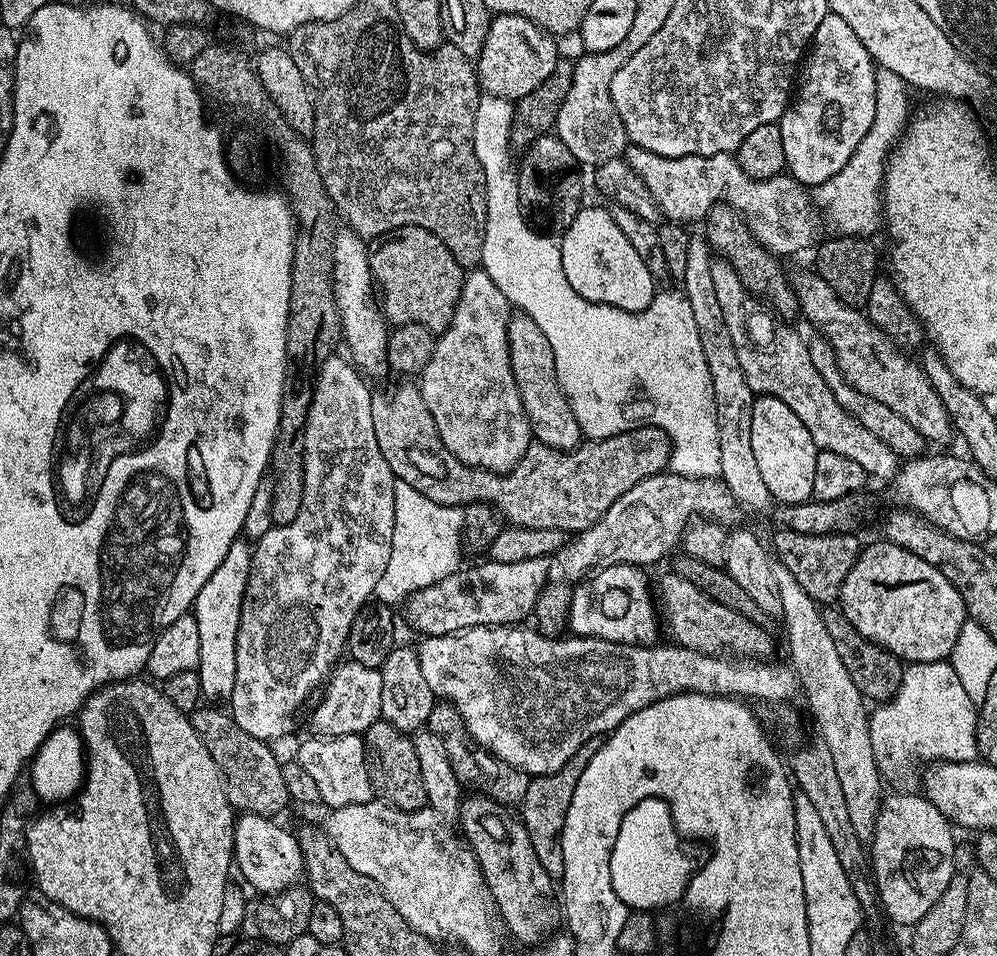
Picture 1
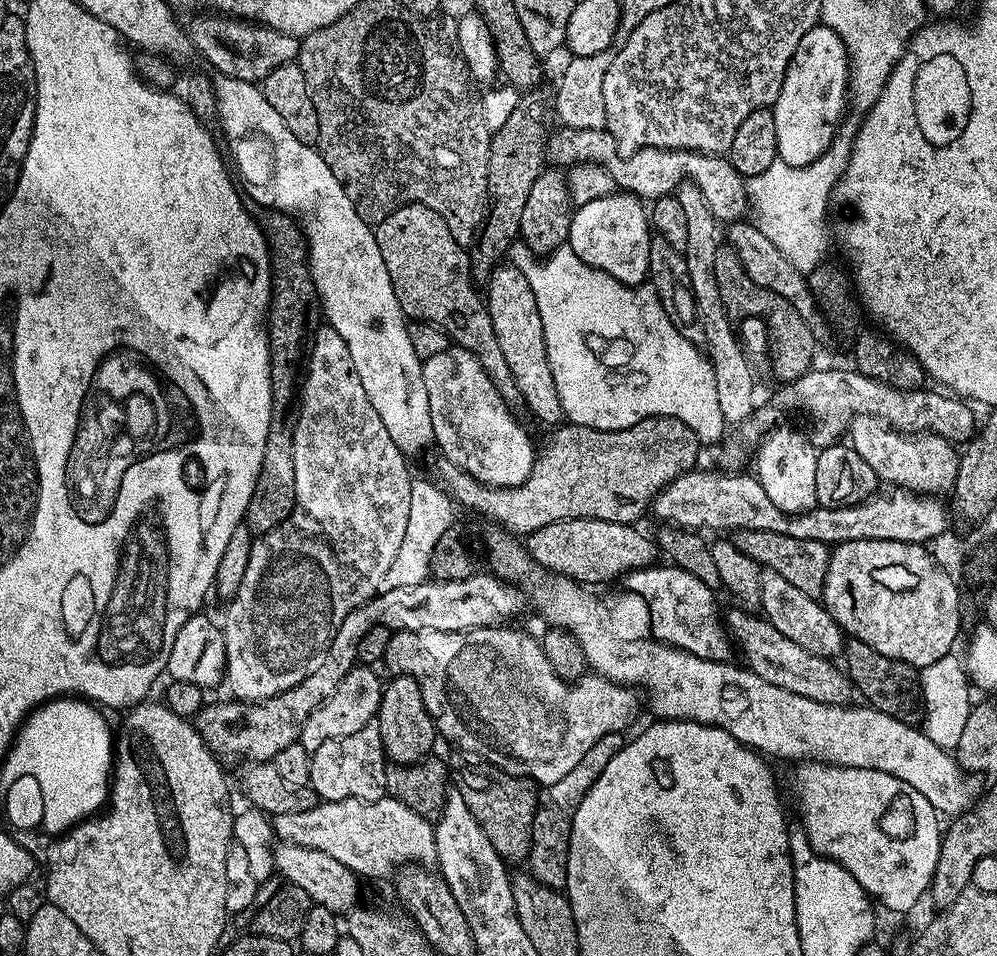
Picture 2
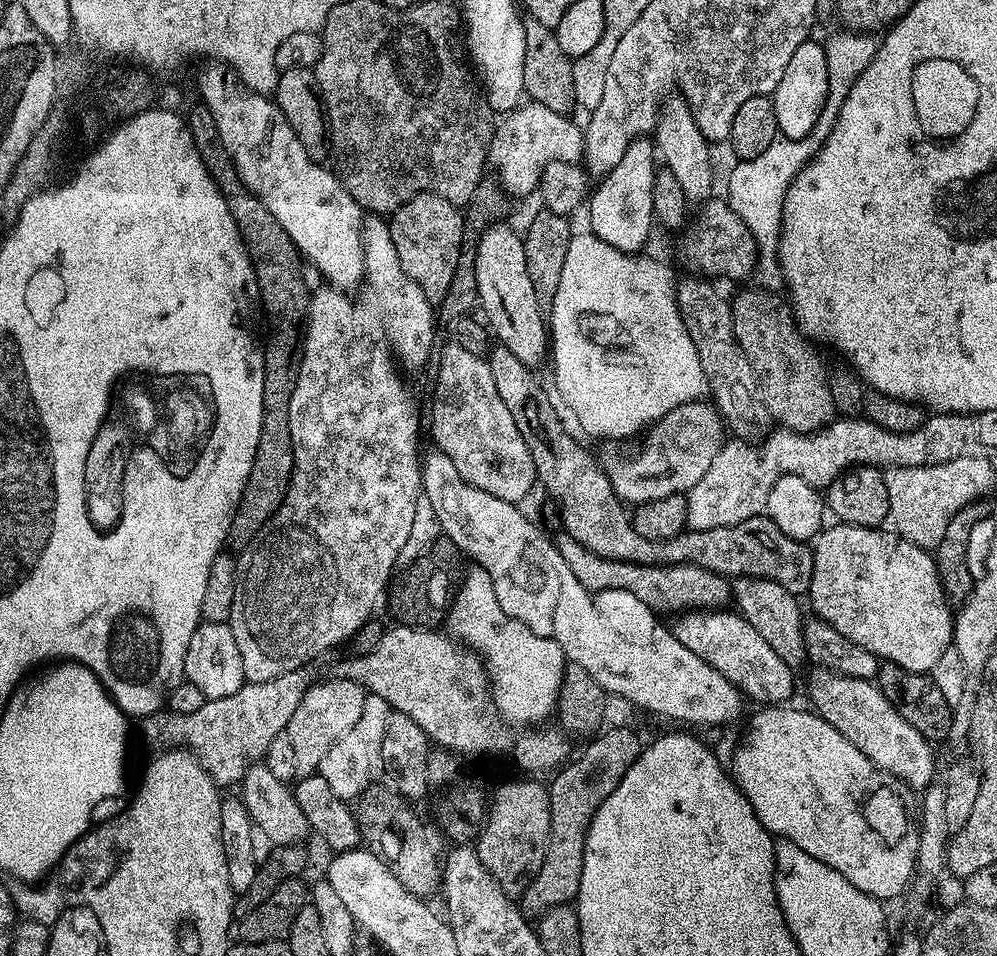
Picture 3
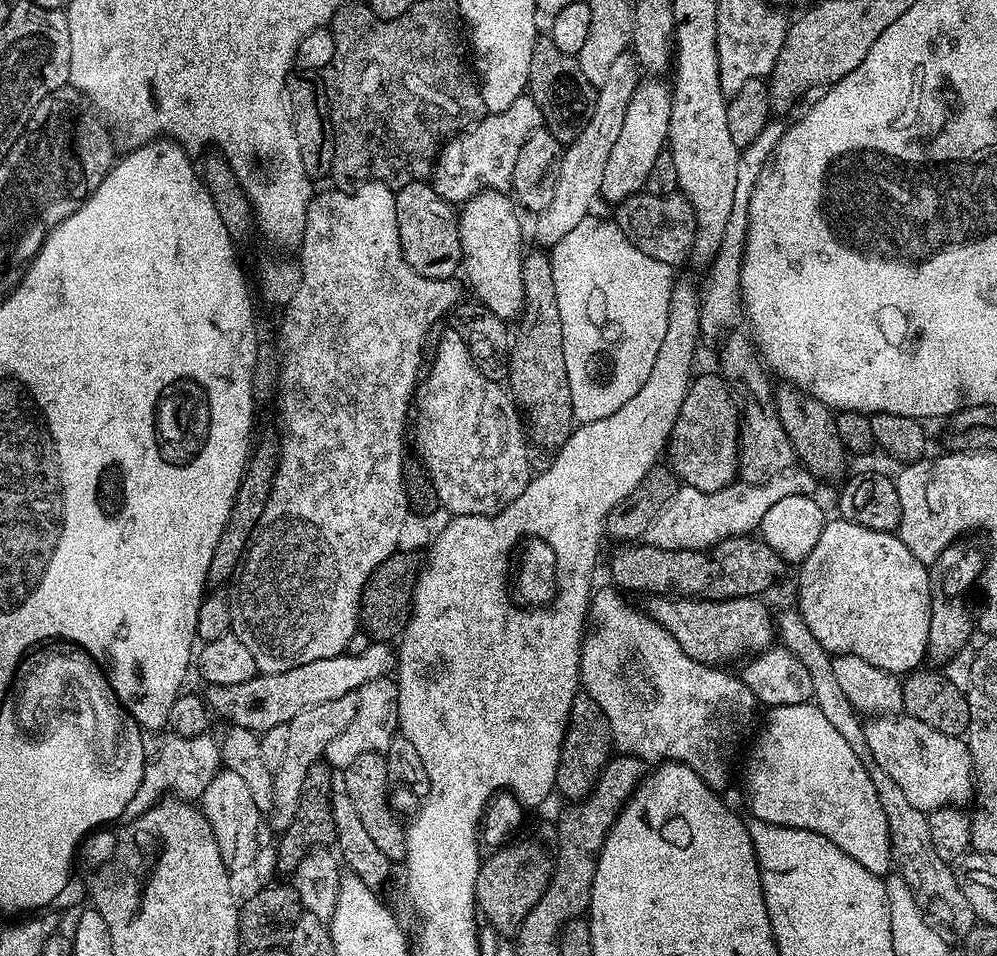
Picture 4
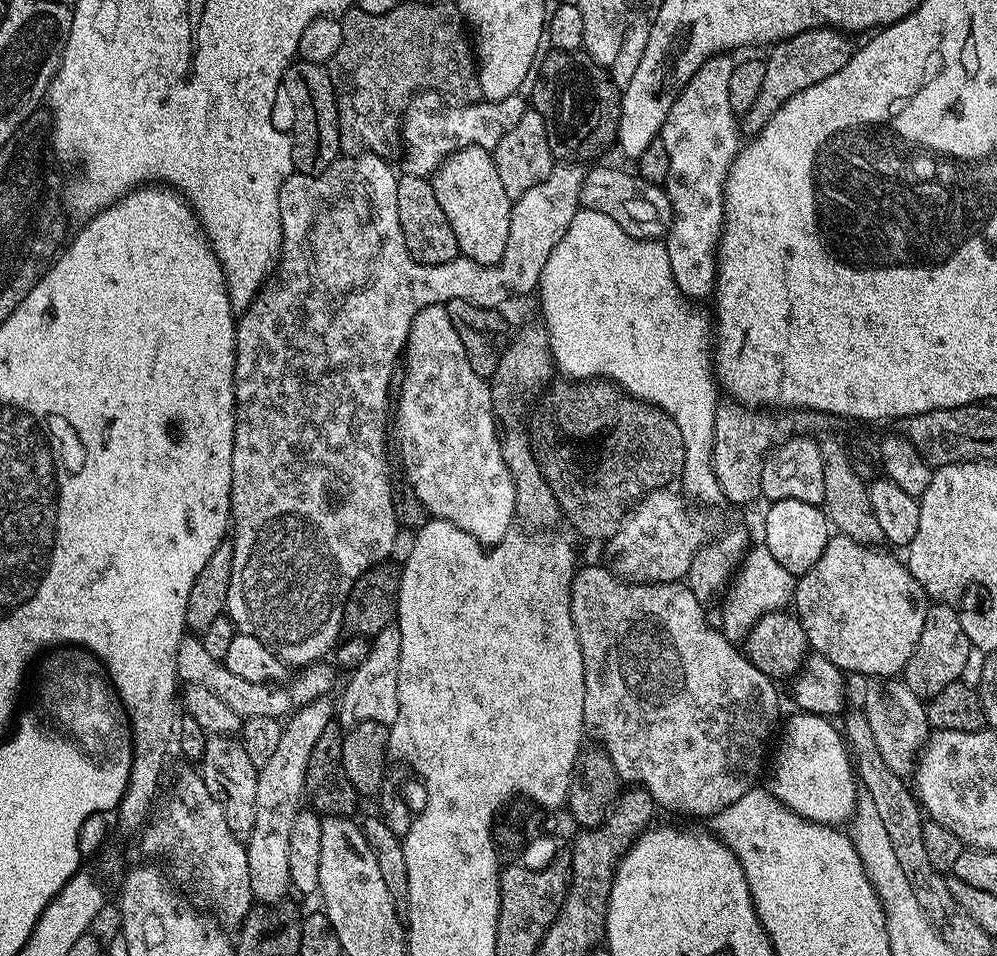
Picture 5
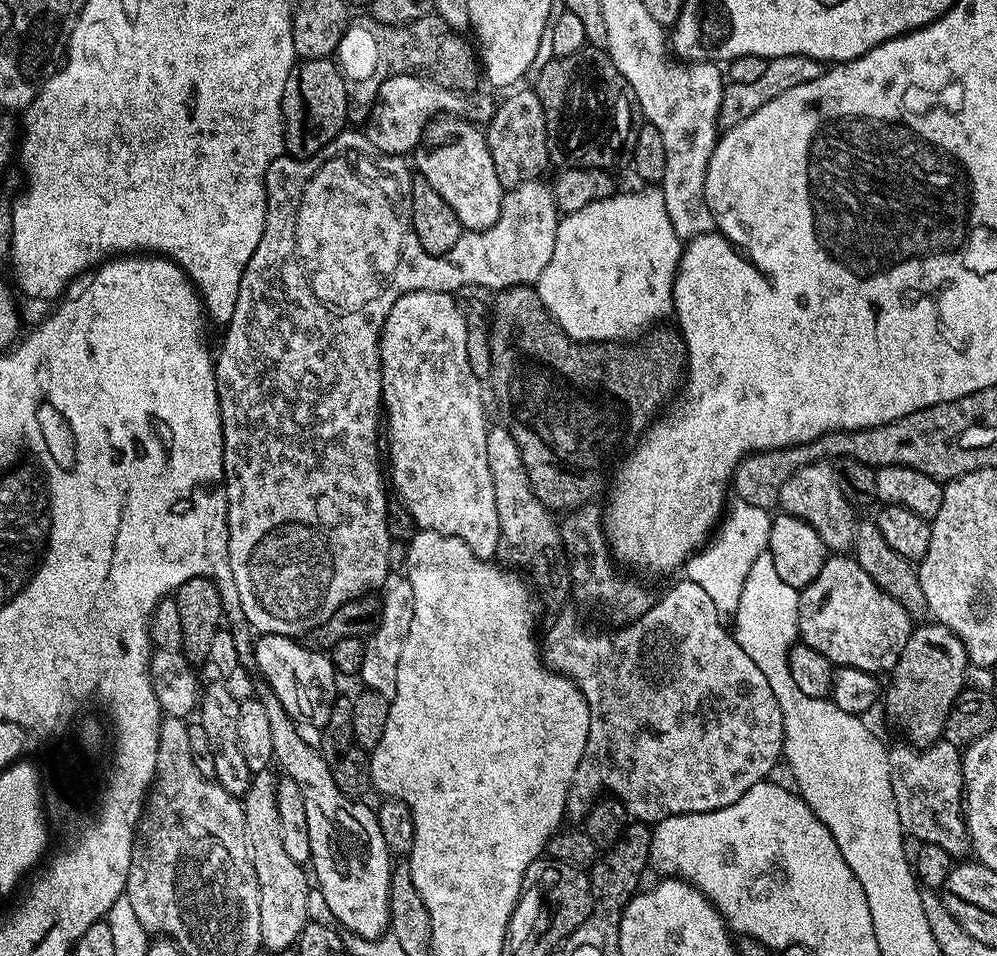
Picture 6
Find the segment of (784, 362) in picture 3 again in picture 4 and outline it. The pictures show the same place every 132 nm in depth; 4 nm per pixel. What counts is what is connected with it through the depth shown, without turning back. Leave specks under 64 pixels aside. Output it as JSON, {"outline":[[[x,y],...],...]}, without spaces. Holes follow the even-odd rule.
{"outline":[[[787,382],[781,383],[775,389],[774,397],[777,418],[781,420],[789,436],[799,463],[817,478],[838,475],[844,468],[846,453],[842,446],[842,438],[838,438],[838,426],[833,409],[818,398],[814,398],[809,392],[804,392],[796,385]]]}

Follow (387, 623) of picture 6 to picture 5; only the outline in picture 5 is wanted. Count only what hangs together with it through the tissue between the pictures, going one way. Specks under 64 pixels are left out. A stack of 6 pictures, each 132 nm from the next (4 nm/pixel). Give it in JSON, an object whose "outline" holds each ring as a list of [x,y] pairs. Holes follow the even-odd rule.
{"outline":[[[399,623],[387,624],[378,634],[371,637],[369,654],[362,666],[358,666],[347,677],[348,685],[344,688],[344,712],[349,716],[349,721],[361,724],[362,722],[382,722],[392,725],[398,718],[398,662],[402,658],[402,634]]]}

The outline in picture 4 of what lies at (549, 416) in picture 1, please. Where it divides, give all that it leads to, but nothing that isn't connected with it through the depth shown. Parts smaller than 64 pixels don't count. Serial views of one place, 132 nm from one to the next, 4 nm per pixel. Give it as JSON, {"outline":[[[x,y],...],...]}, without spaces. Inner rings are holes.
{"outline":[[[483,190],[470,197],[458,212],[460,245],[464,255],[463,275],[468,275],[468,284],[476,295],[473,297],[505,322],[515,321],[524,310],[522,262],[526,247],[520,233],[519,214],[513,197],[507,191],[493,190]]]}

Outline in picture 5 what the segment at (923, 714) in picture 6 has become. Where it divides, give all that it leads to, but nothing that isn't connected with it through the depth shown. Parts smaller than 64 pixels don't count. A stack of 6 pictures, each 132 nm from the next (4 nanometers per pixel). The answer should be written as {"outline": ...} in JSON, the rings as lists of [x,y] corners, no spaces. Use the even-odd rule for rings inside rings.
{"outline":[[[933,603],[926,614],[926,622],[922,622],[922,634],[918,638],[918,646],[914,646],[914,654],[906,662],[902,679],[914,694],[921,698],[933,698],[951,683],[959,681],[966,665],[966,658],[973,648],[970,638],[966,638],[966,630],[962,630],[960,616],[949,604]]]}

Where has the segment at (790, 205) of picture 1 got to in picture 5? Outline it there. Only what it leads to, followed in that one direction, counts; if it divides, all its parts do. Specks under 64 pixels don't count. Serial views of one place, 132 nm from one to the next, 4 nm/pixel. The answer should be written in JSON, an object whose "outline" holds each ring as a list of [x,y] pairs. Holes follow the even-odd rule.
{"outline":[[[424,90],[424,177],[429,177],[441,161],[452,152],[470,145],[478,145],[488,151],[495,149],[502,135],[522,118],[528,107],[527,99],[521,93],[510,95],[498,101],[471,101],[464,105],[454,104],[452,108],[437,108],[431,93]]]}

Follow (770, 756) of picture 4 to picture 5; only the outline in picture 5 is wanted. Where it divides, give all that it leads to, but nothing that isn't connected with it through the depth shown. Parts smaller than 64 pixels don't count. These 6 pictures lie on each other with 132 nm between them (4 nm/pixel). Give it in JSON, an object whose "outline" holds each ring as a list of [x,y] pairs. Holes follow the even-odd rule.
{"outline":[[[801,711],[795,715],[789,718],[788,725],[787,720],[783,725],[784,741],[776,756],[770,790],[788,808],[808,820],[819,824],[843,825],[843,820],[845,823],[853,815],[858,803],[858,776],[845,737],[837,725],[836,728],[832,725],[835,723],[829,717]]]}

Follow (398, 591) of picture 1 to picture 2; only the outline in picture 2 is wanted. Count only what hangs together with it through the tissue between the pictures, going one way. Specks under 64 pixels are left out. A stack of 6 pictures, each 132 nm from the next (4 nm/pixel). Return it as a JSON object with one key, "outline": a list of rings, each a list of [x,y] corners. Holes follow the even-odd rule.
{"outline":[[[420,478],[413,479],[410,490],[410,518],[406,521],[406,535],[402,537],[402,546],[390,562],[390,570],[386,570],[386,578],[382,578],[380,591],[394,590],[398,586],[418,586],[429,579],[432,570],[434,546],[438,546],[438,538],[446,534],[446,530],[454,527],[452,520],[454,501],[438,484],[430,484]]]}

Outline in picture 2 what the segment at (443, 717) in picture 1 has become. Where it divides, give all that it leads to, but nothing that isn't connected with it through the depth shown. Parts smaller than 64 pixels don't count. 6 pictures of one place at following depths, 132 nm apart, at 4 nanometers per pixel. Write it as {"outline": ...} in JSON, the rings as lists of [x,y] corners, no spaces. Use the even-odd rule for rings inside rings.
{"outline":[[[487,762],[472,763],[476,764],[464,764],[457,770],[455,791],[460,793],[501,859],[505,862],[527,861],[536,813],[536,781],[526,776],[515,776]]]}

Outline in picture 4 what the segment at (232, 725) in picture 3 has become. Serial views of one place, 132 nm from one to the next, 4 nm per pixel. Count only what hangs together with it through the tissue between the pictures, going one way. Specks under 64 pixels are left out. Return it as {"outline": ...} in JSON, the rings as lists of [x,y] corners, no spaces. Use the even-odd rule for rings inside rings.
{"outline":[[[152,734],[144,741],[144,769],[142,782],[127,810],[129,817],[135,818],[148,808],[153,808],[158,800],[168,797],[189,802],[199,801],[200,795],[210,786],[210,782],[222,771],[220,746],[215,735],[177,736],[175,734]]]}

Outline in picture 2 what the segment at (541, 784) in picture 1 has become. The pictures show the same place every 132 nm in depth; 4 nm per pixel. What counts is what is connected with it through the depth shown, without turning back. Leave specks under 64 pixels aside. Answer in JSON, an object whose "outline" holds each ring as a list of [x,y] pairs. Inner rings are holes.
{"outline":[[[621,733],[606,734],[586,750],[586,755],[582,757],[582,762],[570,770],[570,774],[565,774],[563,778],[558,778],[558,782],[543,785],[539,789],[536,797],[536,813],[534,814],[534,826],[532,827],[532,845],[528,851],[526,868],[529,873],[539,883],[552,889],[563,889],[566,882],[566,862],[568,861],[568,843],[570,842],[570,830],[574,822],[574,814],[586,798],[586,790],[594,786],[598,774],[606,770],[606,762],[618,754],[618,750],[626,743],[625,737]]]}

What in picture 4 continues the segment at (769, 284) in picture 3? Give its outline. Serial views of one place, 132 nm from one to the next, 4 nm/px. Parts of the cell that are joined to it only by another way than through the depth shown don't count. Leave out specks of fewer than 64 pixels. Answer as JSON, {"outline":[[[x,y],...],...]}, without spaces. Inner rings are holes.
{"outline":[[[768,123],[750,142],[750,146],[742,149],[738,158],[738,182],[734,185],[734,204],[730,210],[730,218],[726,218],[726,234],[722,234],[720,248],[710,261],[712,269],[708,272],[708,281],[702,288],[702,299],[700,305],[700,335],[706,341],[719,341],[725,335],[726,329],[735,329],[736,323],[741,323],[744,316],[744,306],[740,302],[740,263],[744,257],[744,243],[748,233],[748,207],[752,191],[756,185],[756,179],[764,171],[767,163],[772,158],[772,153],[776,151],[776,143],[780,141],[781,133],[776,132],[775,123]],[[724,327],[728,327],[724,330]]]}

